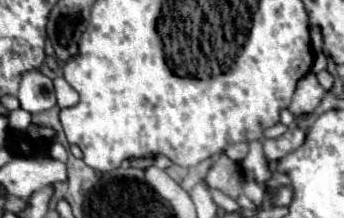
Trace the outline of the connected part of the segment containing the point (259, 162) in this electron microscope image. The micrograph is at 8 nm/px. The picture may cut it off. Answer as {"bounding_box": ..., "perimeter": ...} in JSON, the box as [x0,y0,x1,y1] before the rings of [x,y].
{"bounding_box":[242,141,270,183],"perimeter":[[[252,141],[250,143],[250,151],[248,151],[246,159],[242,161],[242,167],[248,169],[258,183],[264,183],[270,177],[268,161],[262,155],[262,143],[260,141]]]}

